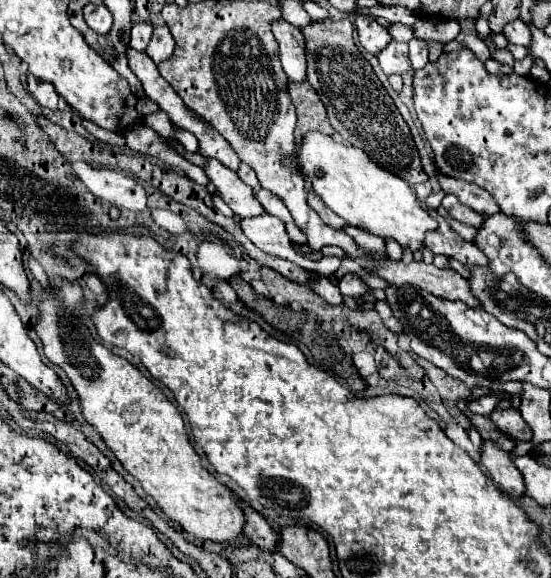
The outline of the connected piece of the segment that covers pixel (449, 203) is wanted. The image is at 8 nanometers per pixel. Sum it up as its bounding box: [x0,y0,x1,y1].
[441,195,483,227]

